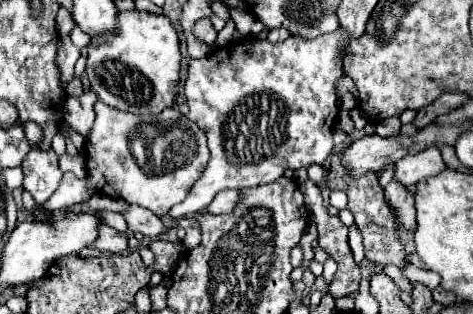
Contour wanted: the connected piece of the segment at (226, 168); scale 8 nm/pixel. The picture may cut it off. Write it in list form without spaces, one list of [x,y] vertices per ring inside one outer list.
[[[338,29],[336,33],[326,33],[324,37],[316,37],[312,41],[304,41],[302,37],[288,37],[286,41],[282,43],[268,43],[266,39],[264,41],[258,41],[258,39],[238,39],[234,43],[230,43],[228,47],[224,49],[214,49],[214,53],[210,53],[208,57],[204,59],[190,59],[190,67],[188,67],[188,79],[186,79],[186,87],[184,87],[184,93],[186,93],[186,99],[188,99],[188,119],[194,121],[208,137],[208,149],[210,149],[210,161],[208,161],[208,167],[204,169],[204,173],[200,175],[200,179],[194,183],[194,187],[190,189],[188,197],[174,205],[168,215],[172,219],[180,219],[180,217],[192,217],[196,215],[198,211],[204,211],[212,197],[222,191],[222,189],[244,189],[244,187],[252,187],[252,185],[262,185],[262,183],[270,183],[270,181],[276,181],[280,175],[284,175],[286,169],[298,169],[298,167],[308,167],[312,163],[318,163],[322,165],[322,161],[330,155],[332,151],[332,129],[334,129],[334,123],[336,123],[336,117],[338,117],[338,105],[336,105],[336,79],[340,79],[344,75],[342,71],[342,63],[340,63],[340,47],[342,47],[342,41],[346,39],[346,33],[344,29]]]

